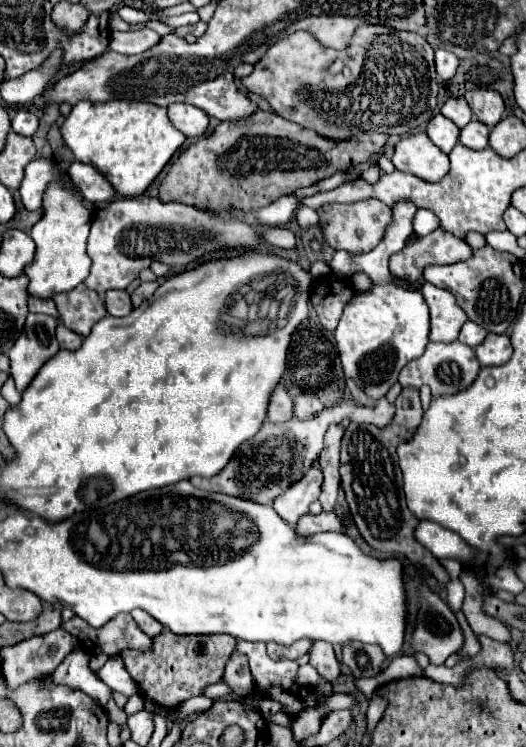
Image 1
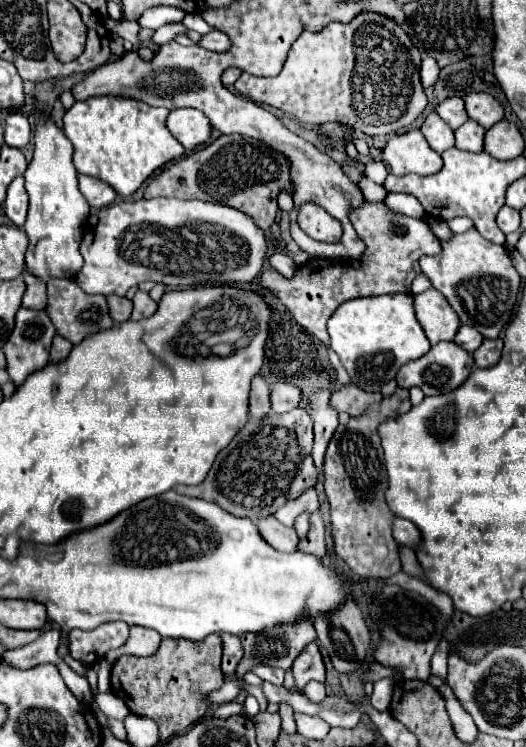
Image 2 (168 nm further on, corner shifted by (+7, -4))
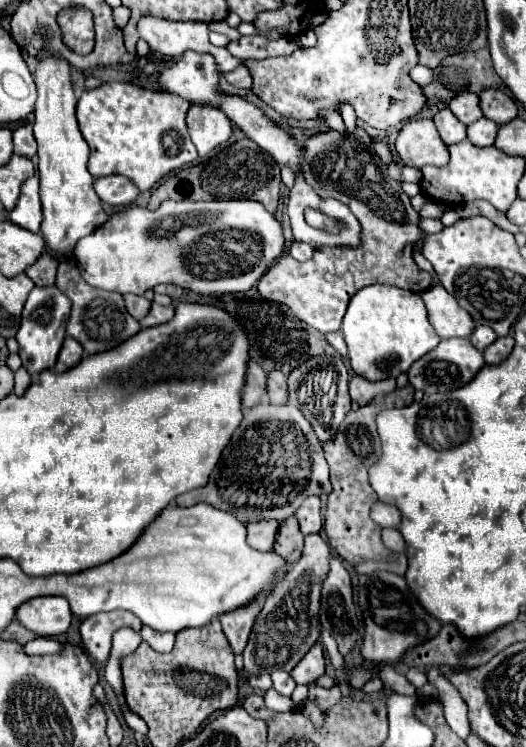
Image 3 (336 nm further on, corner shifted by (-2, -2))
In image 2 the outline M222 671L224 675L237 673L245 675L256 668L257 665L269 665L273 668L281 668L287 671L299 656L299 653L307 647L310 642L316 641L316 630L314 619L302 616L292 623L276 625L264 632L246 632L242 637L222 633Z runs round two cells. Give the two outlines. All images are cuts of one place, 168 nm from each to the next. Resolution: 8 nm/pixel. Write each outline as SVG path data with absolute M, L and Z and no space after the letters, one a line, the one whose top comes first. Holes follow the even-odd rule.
M302 616L292 623L276 625L276 627L268 628L264 632L246 632L240 637L244 653L236 668L236 673L245 675L252 671L252 668L256 668L257 665L269 665L269 667L287 671L291 668L299 653L313 641L316 641L314 619L310 619L308 616Z
M222 633L222 671L224 675L236 673L236 668L243 658L243 645L240 637Z

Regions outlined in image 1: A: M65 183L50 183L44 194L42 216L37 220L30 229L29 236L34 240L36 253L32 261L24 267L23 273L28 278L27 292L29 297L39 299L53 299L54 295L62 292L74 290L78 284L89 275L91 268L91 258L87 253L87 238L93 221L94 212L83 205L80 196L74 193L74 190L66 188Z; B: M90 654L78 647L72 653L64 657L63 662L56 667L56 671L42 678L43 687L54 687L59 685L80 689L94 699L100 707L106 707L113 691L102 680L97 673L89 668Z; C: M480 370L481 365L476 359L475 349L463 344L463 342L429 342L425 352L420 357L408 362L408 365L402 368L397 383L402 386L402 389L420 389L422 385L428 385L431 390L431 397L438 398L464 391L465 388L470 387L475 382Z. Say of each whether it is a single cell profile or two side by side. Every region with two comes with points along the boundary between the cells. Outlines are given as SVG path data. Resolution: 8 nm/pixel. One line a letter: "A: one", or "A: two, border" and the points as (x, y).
A: one
B: one
C: one

